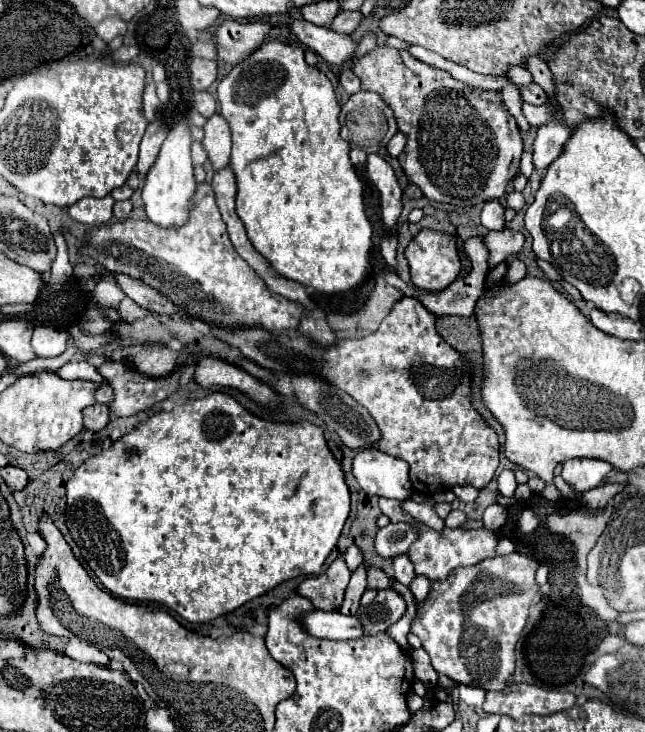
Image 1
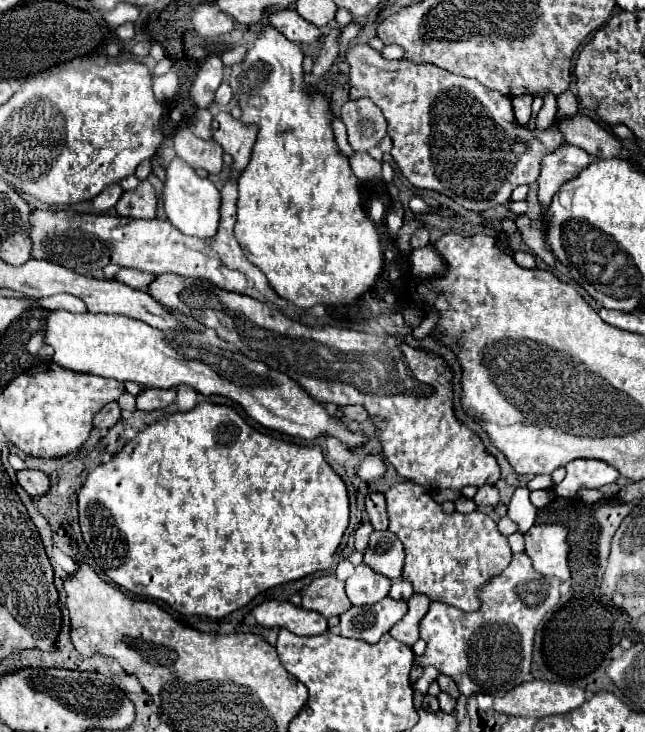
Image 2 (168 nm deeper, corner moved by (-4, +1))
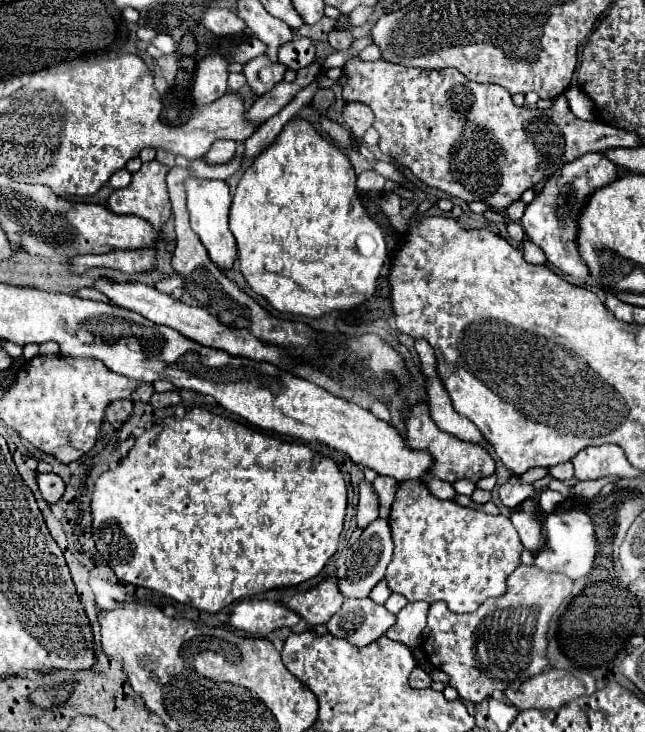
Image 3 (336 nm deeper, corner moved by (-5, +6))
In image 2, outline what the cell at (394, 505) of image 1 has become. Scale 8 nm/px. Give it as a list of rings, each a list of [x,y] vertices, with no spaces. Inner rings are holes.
[[[410,480],[392,484],[386,492],[386,502],[390,532],[400,538],[406,552],[402,580],[412,582],[414,592],[426,594],[432,602],[444,602],[464,612],[476,612],[480,608],[478,590],[500,574],[512,558],[508,538],[498,532],[496,522],[482,512],[454,512],[450,516],[438,502],[434,502],[426,488]]]

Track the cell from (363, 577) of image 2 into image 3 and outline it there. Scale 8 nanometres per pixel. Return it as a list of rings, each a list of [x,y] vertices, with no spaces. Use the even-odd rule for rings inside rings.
[[[383,579],[381,583],[375,585],[375,589],[371,589],[369,597],[373,599],[375,603],[383,605],[389,598],[389,593],[391,593],[391,591],[389,591],[389,585],[387,585],[387,581]]]

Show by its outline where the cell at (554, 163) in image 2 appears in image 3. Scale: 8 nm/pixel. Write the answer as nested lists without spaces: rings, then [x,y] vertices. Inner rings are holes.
[[[585,153],[585,155],[577,157],[575,161],[565,163],[563,169],[555,175],[555,181],[545,183],[541,193],[537,193],[537,197],[525,209],[521,225],[523,225],[523,231],[527,233],[527,237],[543,249],[543,253],[551,265],[555,265],[557,269],[561,269],[563,273],[567,273],[575,279],[589,281],[589,269],[585,269],[585,263],[577,257],[577,249],[575,249],[575,241],[573,241],[575,231],[577,231],[577,227],[575,227],[577,209],[581,209],[581,201],[585,201],[585,197],[589,197],[589,193],[593,189],[607,185],[617,175],[619,175],[617,165],[613,165],[603,153]]]

